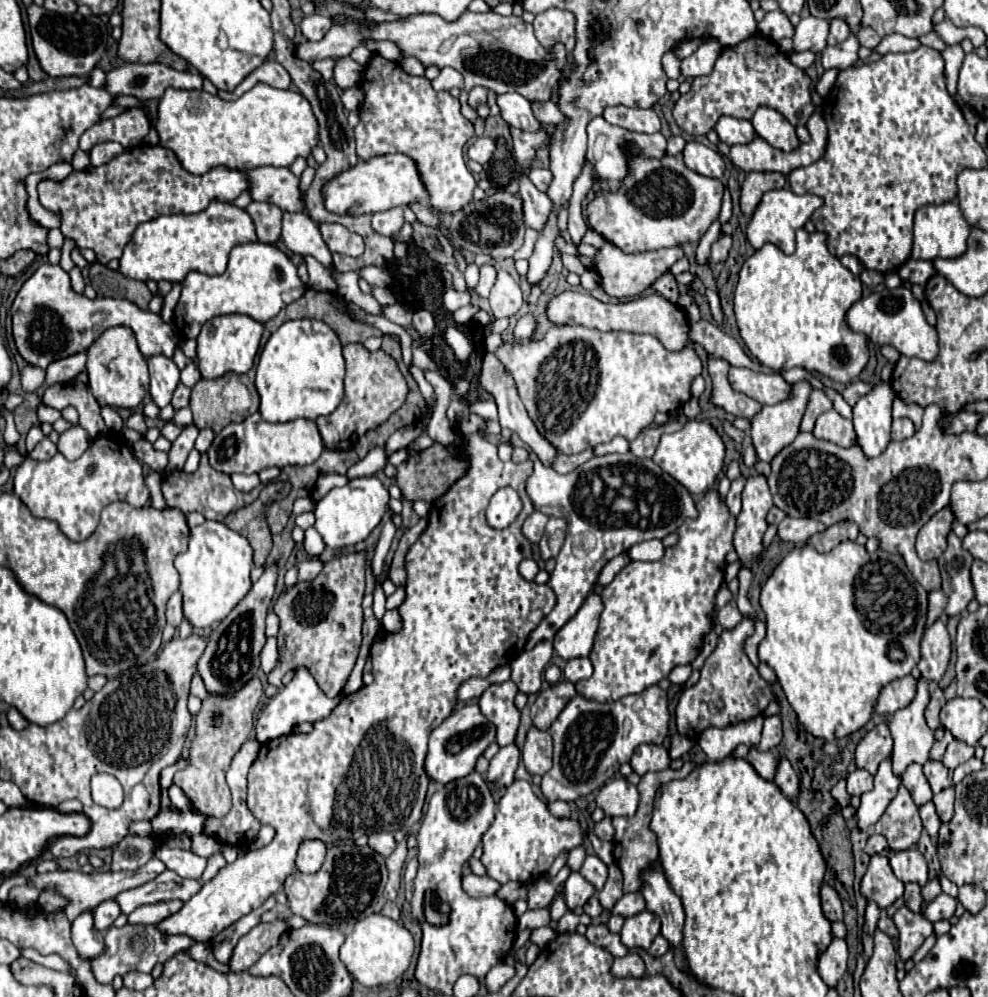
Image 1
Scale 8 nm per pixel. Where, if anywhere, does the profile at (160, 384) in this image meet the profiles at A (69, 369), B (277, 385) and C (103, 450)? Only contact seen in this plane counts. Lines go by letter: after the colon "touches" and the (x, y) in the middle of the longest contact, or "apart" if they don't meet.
A: apart
B: apart
C: apart

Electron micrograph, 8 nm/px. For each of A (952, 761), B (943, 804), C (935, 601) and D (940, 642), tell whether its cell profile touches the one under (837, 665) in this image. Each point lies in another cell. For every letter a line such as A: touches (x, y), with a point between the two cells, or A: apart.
A: apart
B: apart
C: touches (927, 609)
D: touches (919, 647)

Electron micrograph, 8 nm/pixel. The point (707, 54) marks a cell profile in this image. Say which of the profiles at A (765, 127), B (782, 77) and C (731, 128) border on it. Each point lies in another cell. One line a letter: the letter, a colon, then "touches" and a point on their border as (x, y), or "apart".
A: apart
B: touches (712, 68)
C: apart

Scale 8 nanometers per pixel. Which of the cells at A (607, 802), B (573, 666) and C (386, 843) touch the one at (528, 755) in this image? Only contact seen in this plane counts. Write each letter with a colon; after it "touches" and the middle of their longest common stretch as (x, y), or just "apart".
A: apart
B: apart
C: apart

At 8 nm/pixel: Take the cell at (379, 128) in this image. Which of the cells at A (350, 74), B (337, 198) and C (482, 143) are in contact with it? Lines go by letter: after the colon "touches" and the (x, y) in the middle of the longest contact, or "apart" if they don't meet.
A: touches (362, 75)
B: touches (410, 157)
C: touches (466, 147)

